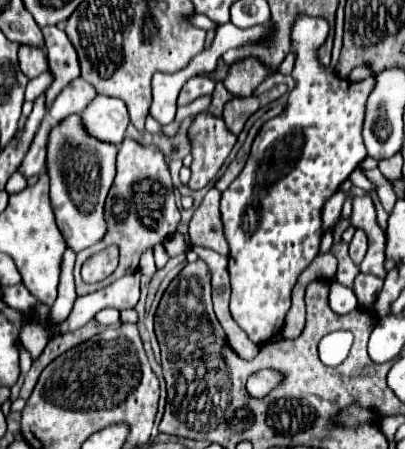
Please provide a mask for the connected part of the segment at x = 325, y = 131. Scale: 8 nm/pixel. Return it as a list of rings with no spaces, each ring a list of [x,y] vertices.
[[[297,16],[291,28],[291,40],[293,40],[293,48],[291,52],[295,52],[295,68],[293,68],[293,78],[297,80],[297,86],[291,90],[289,94],[289,102],[285,106],[285,110],[281,112],[281,116],[277,116],[275,120],[269,120],[267,124],[263,124],[263,128],[259,130],[257,138],[253,140],[251,146],[251,154],[247,158],[247,164],[243,168],[243,172],[235,178],[235,182],[223,192],[221,196],[221,214],[223,214],[223,226],[225,226],[225,236],[231,252],[228,255],[228,272],[231,284],[231,297],[229,308],[233,314],[233,320],[249,334],[249,338],[255,344],[265,344],[269,338],[273,338],[275,334],[281,332],[285,316],[291,308],[291,290],[299,278],[299,274],[313,262],[313,258],[319,254],[319,246],[321,246],[321,236],[323,236],[323,228],[321,228],[321,208],[327,202],[327,198],[331,198],[331,194],[335,194],[339,190],[339,186],[349,178],[349,174],[365,160],[367,150],[361,138],[361,128],[363,128],[363,114],[365,114],[365,102],[367,96],[373,88],[373,78],[367,78],[359,84],[351,84],[343,78],[339,78],[335,74],[333,68],[325,68],[319,58],[317,58],[317,50],[325,44],[329,36],[329,22],[325,18],[313,18],[313,16]]]

